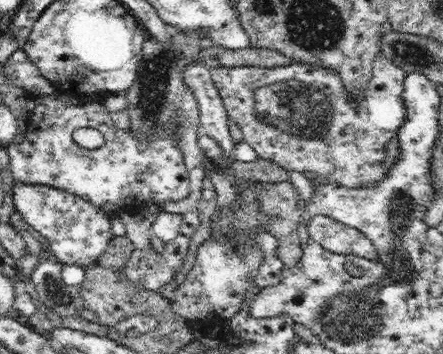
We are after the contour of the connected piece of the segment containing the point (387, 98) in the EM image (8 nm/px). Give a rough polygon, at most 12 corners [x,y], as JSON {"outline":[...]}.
{"outline":[[382,55],[362,104],[336,71],[209,71],[260,159],[312,183],[382,182],[407,72]]}

